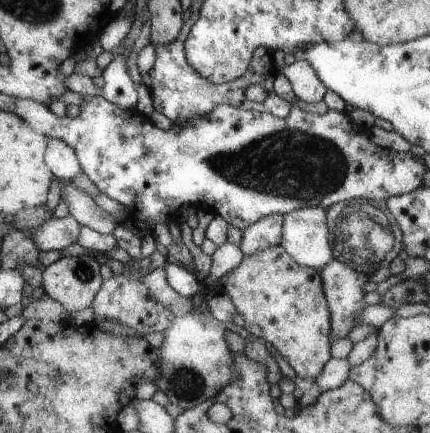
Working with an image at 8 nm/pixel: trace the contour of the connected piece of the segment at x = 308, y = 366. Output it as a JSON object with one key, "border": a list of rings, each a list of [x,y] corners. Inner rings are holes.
{"border":[[[282,245],[264,251],[244,255],[238,267],[220,277],[216,288],[230,296],[236,312],[244,318],[243,334],[250,334],[271,343],[283,359],[292,367],[296,375],[303,378],[318,379],[322,375],[324,365],[331,359],[330,337],[331,317],[322,287],[319,272],[310,267],[302,266],[284,250]]]}

